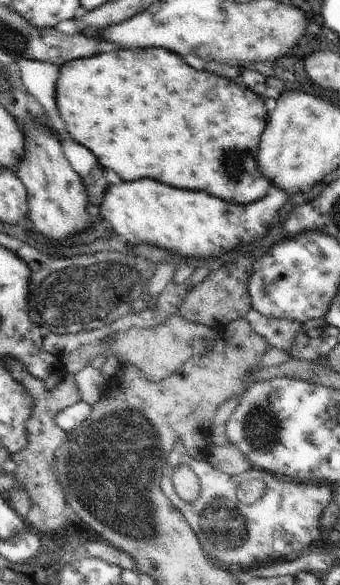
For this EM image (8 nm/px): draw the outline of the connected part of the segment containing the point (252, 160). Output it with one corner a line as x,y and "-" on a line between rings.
120,49
120,51
110,51
102,53
102,55
94,55
87,58
78,58
66,62
60,66
60,73
56,84
55,102
59,109
59,115
64,121
65,128
70,137
80,145
90,149
96,159
100,161
100,165
104,165
106,169
112,169
126,182
131,182
142,177
150,177
154,181
162,181
166,185
178,187
178,189
188,191
206,191
210,195
219,197
220,199
235,204
251,204
262,199
269,193
273,185
268,181
256,165
256,153
259,149
259,141
267,124
268,112
264,106
264,98
256,94
254,90
240,87
234,81
216,77
208,71
196,71
194,67
190,67
182,57
178,57
172,51
166,49

